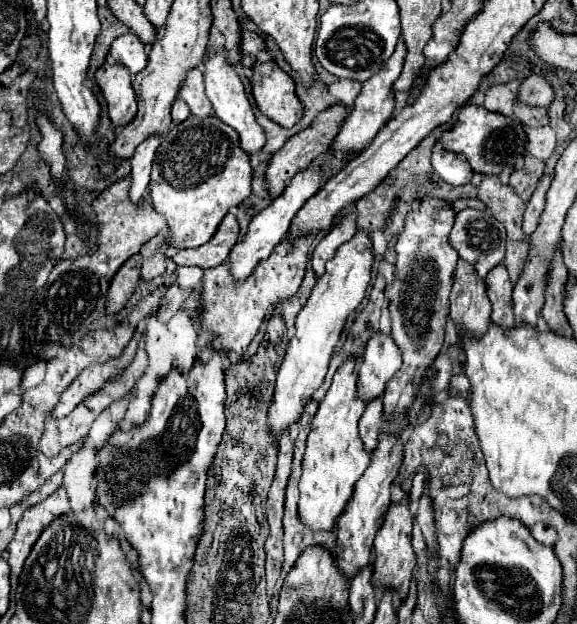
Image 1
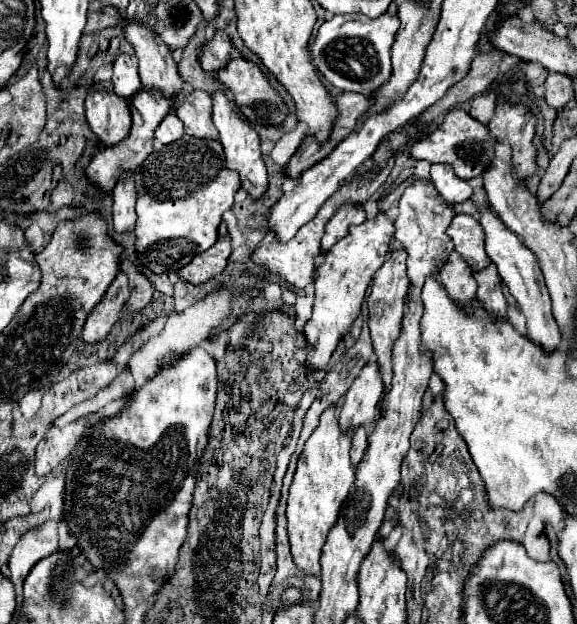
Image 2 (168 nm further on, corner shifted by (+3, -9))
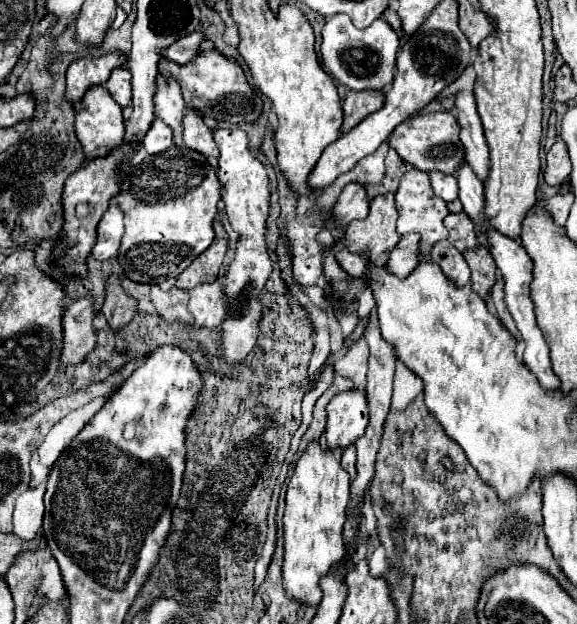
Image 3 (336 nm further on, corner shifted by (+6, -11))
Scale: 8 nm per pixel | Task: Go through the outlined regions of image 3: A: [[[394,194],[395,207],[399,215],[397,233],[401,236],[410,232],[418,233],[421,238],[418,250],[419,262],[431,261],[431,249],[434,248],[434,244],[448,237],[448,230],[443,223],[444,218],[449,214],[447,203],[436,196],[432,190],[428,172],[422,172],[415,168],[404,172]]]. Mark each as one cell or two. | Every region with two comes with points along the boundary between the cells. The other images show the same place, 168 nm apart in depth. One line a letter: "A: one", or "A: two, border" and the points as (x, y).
A: one

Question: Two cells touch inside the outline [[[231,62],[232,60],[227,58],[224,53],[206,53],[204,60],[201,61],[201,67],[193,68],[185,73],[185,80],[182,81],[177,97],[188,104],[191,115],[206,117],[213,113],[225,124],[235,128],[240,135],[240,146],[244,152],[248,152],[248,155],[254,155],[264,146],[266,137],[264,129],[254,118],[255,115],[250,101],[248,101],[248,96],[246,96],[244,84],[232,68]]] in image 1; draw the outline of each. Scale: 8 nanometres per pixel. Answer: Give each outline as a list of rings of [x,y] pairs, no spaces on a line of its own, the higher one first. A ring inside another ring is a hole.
[[[206,53],[204,60],[201,61],[202,75],[204,77],[204,85],[206,95],[213,107],[213,114],[218,116],[220,120],[236,129],[236,132],[240,135],[240,146],[244,149],[244,152],[248,152],[248,155],[254,155],[254,153],[261,150],[266,141],[264,135],[264,129],[262,129],[252,111],[248,96],[246,96],[246,90],[244,90],[244,84],[240,76],[234,71],[231,64],[232,60],[227,58],[224,53]]]
[[[201,67],[185,73],[177,97],[188,104],[191,115],[206,117],[213,113],[213,107],[206,95]]]

